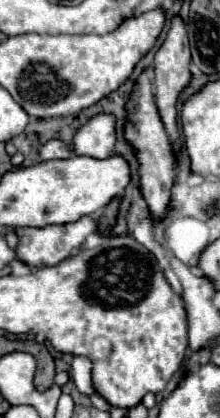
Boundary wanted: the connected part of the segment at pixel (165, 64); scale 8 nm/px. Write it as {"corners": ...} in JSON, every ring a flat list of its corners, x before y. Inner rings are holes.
{"corners":[[177,17,171,23,169,35,165,39,165,43,161,45,161,49,155,55,155,69,153,69,153,89,155,89,155,105,159,109,161,121,167,129,167,135,171,139,171,143,179,141,179,129,177,129,177,97,181,95,181,91,191,83,191,51,189,51,189,43,187,43,187,31,183,21]]}

